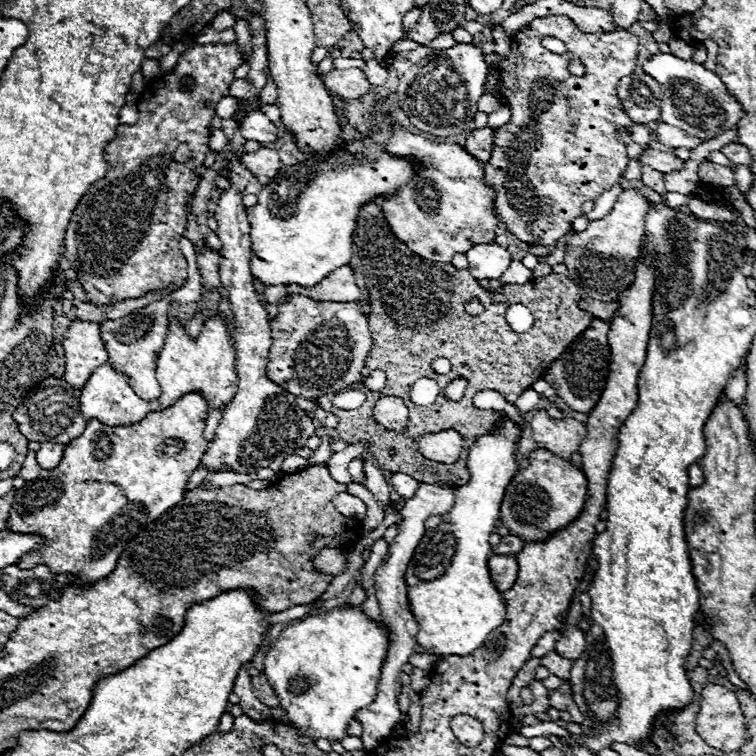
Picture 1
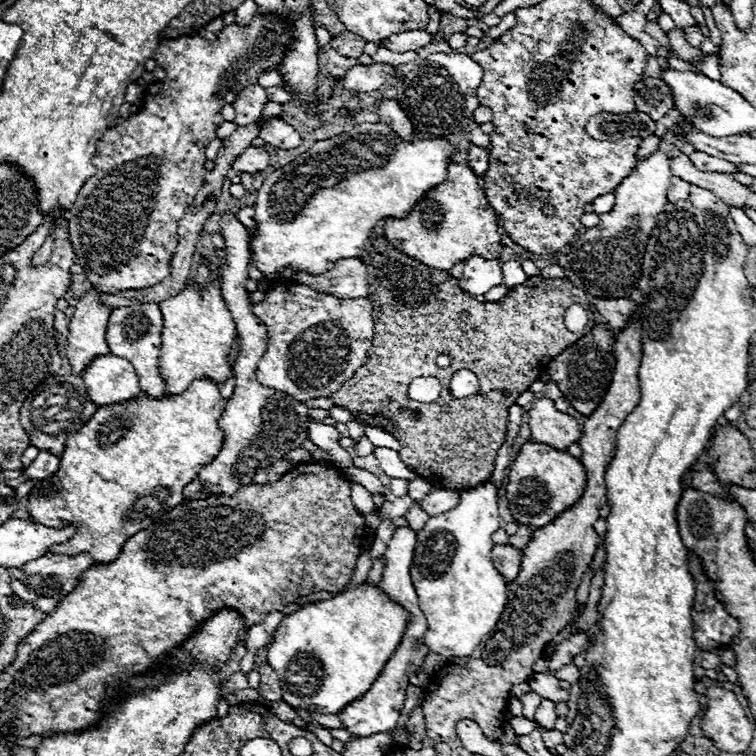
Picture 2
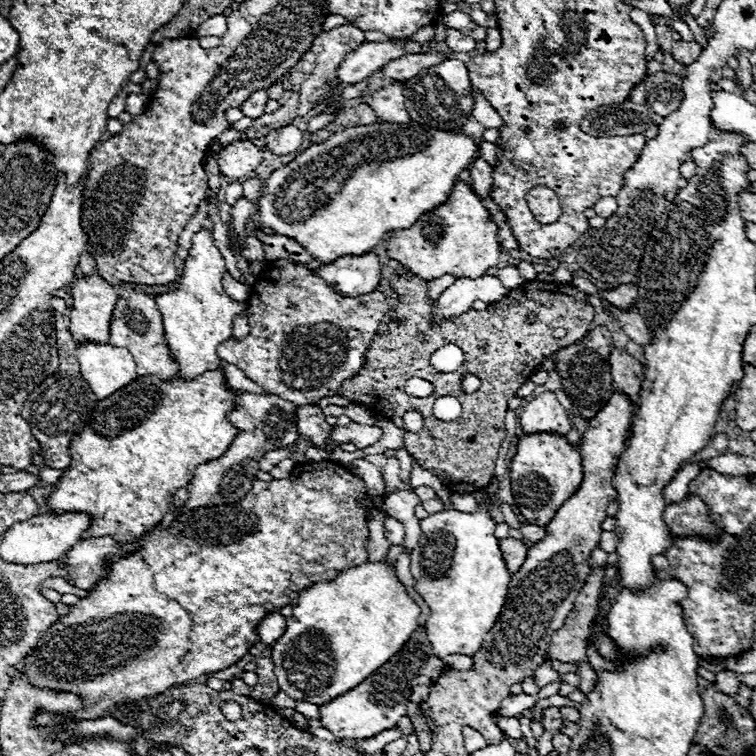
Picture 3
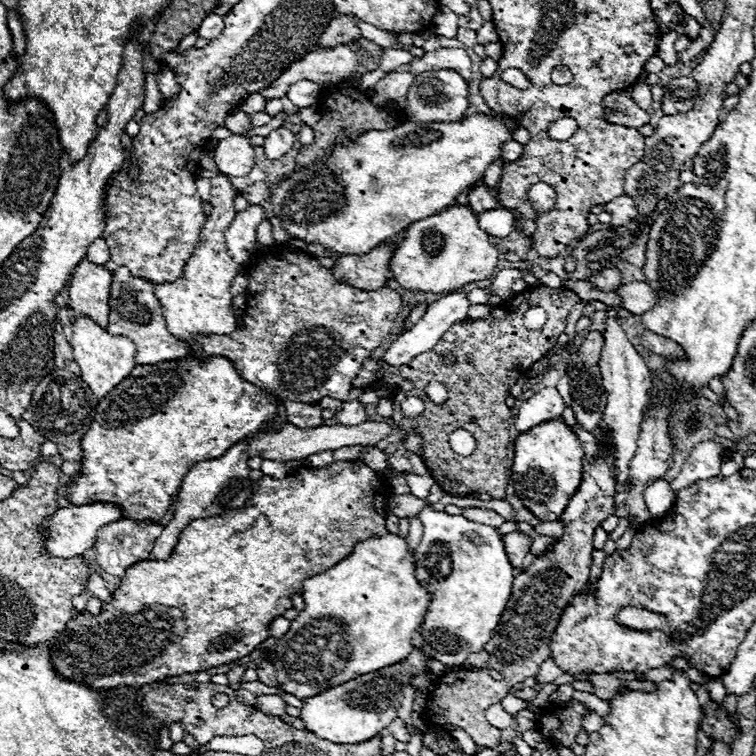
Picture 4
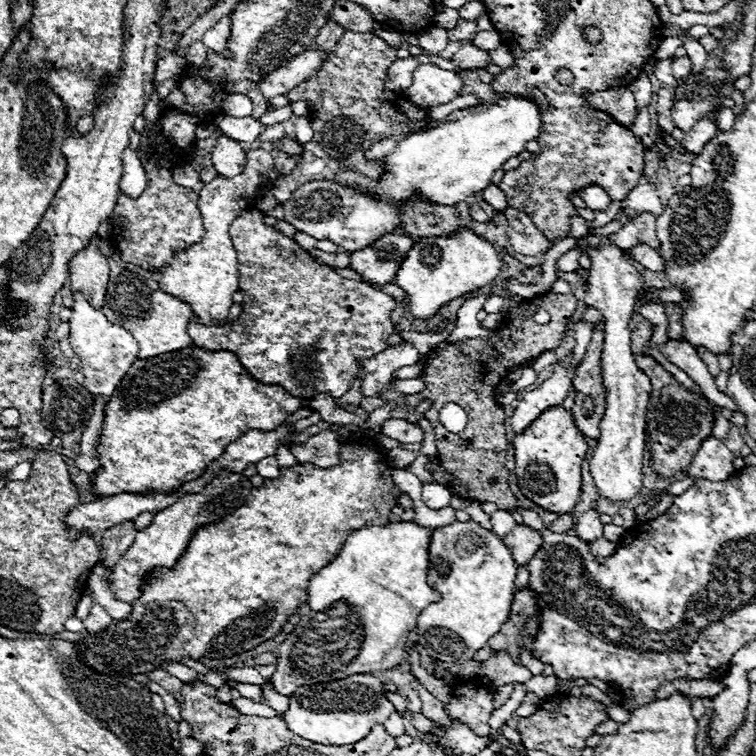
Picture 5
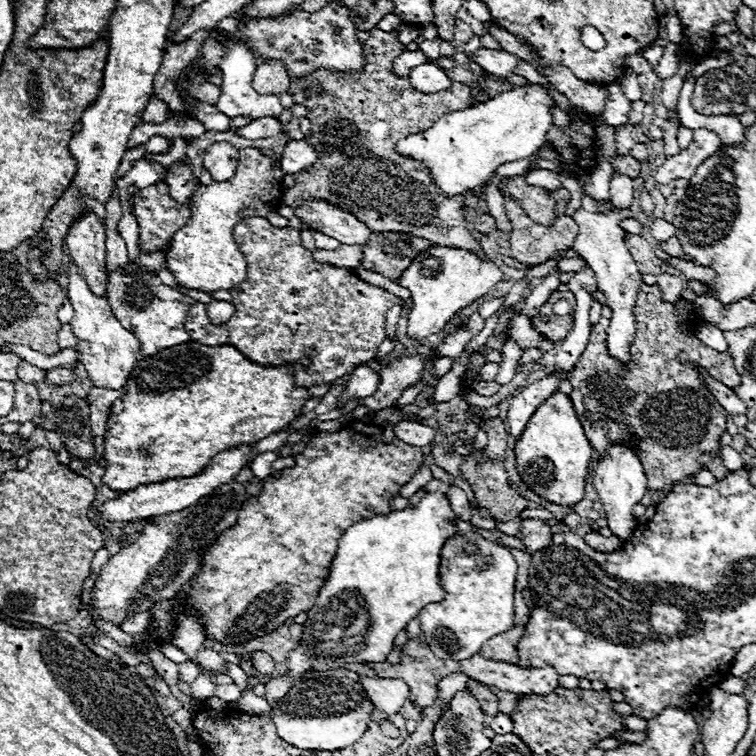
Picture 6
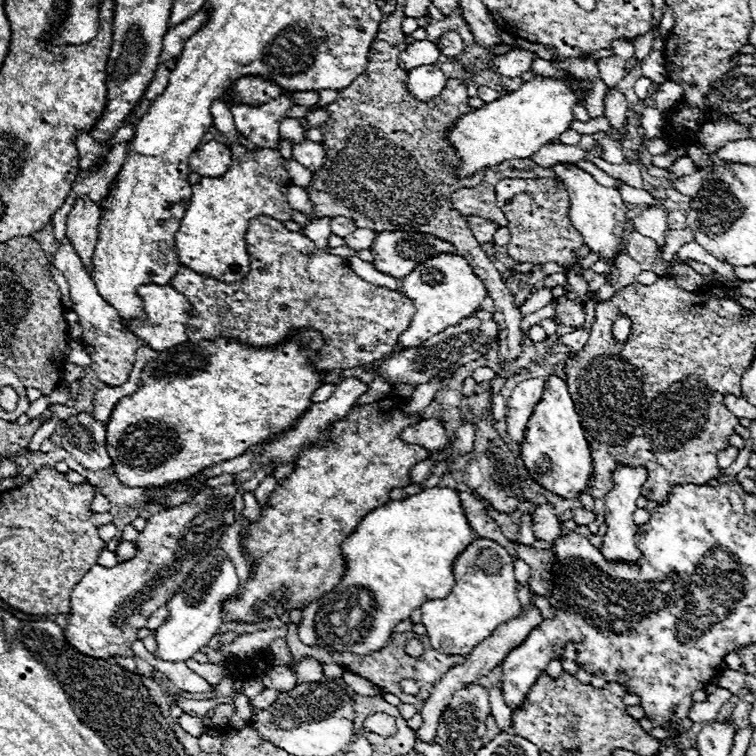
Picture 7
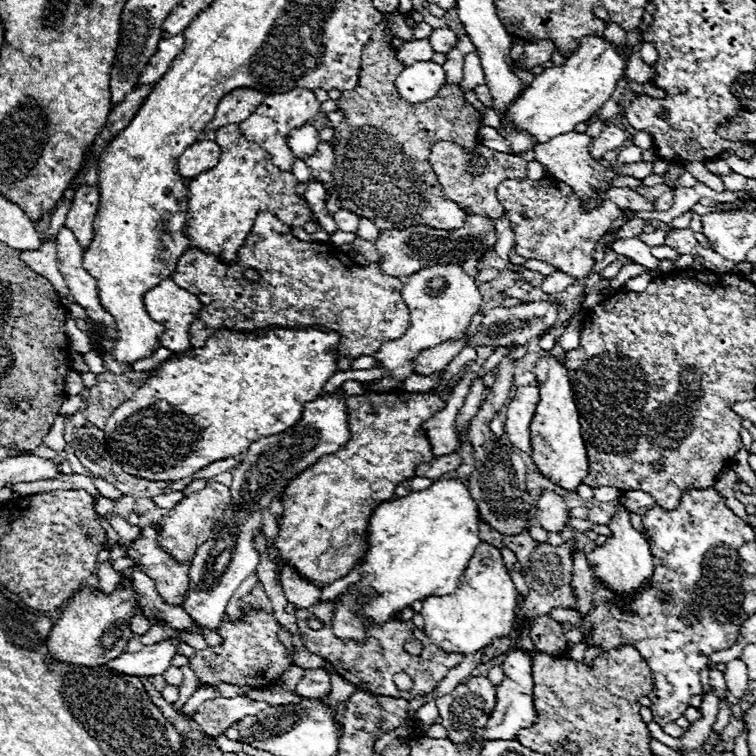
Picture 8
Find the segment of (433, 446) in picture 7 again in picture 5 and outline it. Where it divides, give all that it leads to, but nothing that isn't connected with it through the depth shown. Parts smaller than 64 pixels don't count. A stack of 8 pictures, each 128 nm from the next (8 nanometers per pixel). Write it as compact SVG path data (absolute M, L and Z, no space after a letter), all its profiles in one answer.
M390 418L382 424L382 432L398 442L404 444L420 444L424 440L424 432L420 426L410 424L406 420L398 420L398 418Z

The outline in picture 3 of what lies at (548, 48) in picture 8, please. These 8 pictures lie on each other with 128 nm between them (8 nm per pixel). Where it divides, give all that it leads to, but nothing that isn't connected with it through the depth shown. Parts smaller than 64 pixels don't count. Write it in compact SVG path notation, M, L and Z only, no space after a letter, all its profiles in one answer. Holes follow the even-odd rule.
M420 52L420 54L402 56L398 60L390 60L390 64L386 64L380 70L392 80L408 80L412 76L418 76L418 72L432 68L434 64L442 64L442 60L448 60L448 56L440 52L434 52L434 54ZM472 88L472 98L474 98L472 116L474 116L480 124L484 124L484 128L500 130L500 128L504 126L504 122L502 122L502 118L498 116L498 112L486 102L486 98L484 98L480 92L476 92L474 88Z

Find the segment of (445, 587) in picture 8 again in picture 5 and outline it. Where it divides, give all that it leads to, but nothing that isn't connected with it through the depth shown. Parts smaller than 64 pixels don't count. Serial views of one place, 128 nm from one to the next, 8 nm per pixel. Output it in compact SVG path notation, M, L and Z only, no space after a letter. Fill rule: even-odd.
M424 484L424 490L422 490L422 502L432 508L432 510L440 510L444 506L450 504L450 498L452 498L452 492L442 486L442 484ZM400 521L397 523L388 522L386 526L362 526L358 528L354 534L350 534L346 538L346 544L342 548L342 552L328 564L324 566L318 574L312 576L310 584L308 584L308 606L310 606L310 624L314 626L314 632L310 628L294 628L292 634L286 636L286 640L280 644L278 648L278 662L276 662L276 672L272 674L270 678L270 684L274 686L274 690L278 694L284 694L284 696L290 696L298 686L304 686L304 684L318 684L318 682L330 682L330 680L342 680L346 676L352 676L352 674L362 674L362 672L378 672L378 670L388 670L388 668L394 668L402 662L404 658L404 644L406 644L406 638L408 638L408 632L412 628L416 628L416 618L420 616L420 612L432 604L432 602L438 602L442 596L432 588L428 586L426 578L428 578L428 566L430 564L430 554L428 554L428 548L430 548L430 537L433 529L426 528L415 524L414 522Z

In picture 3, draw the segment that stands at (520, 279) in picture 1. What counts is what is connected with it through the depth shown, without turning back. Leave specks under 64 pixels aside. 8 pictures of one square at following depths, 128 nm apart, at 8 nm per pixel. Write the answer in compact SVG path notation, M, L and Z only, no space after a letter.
M514 266L500 268L496 276L500 278L500 282L502 282L502 284L504 284L508 290L516 290L516 288L520 288L520 286L522 286L522 280L520 280L520 276L518 276L518 270L516 270Z

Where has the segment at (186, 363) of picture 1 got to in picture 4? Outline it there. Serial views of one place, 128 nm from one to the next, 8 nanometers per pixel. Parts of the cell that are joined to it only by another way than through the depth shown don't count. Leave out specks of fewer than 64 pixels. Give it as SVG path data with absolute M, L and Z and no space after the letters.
M214 176L210 178L210 202L208 202L208 216L202 228L202 242L194 250L192 258L184 264L182 276L174 282L156 284L156 296L164 308L166 324L172 334L186 340L194 350L196 356L202 356L202 346L196 342L194 334L230 334L236 330L236 316L232 308L232 282L238 276L240 266L230 258L224 232L234 222L234 196L238 190L232 186L228 176Z

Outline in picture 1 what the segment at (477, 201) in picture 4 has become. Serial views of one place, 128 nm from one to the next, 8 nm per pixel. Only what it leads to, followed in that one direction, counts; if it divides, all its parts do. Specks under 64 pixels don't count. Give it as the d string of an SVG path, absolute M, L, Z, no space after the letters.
M480 128L468 134L466 138L466 152L470 152L476 160L482 160L486 164L492 156L492 146L494 146L494 130L492 128Z

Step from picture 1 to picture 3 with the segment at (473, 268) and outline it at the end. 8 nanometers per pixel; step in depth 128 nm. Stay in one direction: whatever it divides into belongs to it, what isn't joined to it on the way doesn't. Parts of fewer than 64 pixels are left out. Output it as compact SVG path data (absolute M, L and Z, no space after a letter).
M480 276L476 280L460 278L450 288L446 288L434 304L434 322L450 320L454 316L462 316L472 308L474 300L482 300L486 304L494 304L508 294L508 288L496 276Z

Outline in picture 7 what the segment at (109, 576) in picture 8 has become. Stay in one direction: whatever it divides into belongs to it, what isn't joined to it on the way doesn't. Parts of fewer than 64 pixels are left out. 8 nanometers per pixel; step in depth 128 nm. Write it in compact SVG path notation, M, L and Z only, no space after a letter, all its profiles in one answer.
M124 541L120 543L115 551L117 562L124 562L125 560L131 559L136 553L134 543L131 541Z

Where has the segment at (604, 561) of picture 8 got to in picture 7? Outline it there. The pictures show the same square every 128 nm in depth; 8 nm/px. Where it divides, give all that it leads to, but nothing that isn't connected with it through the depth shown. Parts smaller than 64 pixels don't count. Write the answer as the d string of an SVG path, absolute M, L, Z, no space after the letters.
M618 464L618 468L614 470L614 488L604 498L606 500L606 514L604 514L606 520L604 522L608 526L608 532L606 532L606 536L602 536L604 544L602 544L600 552L602 552L602 556L606 556L606 560L618 560L618 562L626 560L626 562L636 564L642 558L642 552L636 548L636 540L634 540L638 526L634 524L632 514L636 510L636 500L640 496L640 488L642 488L644 480L646 480L646 472L640 468L630 468L630 466Z

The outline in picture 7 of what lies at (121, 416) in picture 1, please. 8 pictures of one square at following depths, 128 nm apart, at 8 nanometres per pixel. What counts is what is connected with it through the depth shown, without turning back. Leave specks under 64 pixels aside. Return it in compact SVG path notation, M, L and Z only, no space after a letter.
M70 242L68 244L62 244L58 248L58 252L54 254L54 266L64 274L66 282L70 286L72 310L78 314L78 318L80 318L78 322L82 326L84 350L92 358L92 366L90 368L108 386L120 386L120 384L124 384L128 380L130 372L132 372L132 366L134 366L134 350L142 342L120 324L118 312L114 308L110 308L110 304L98 294L98 288L96 288L94 280L86 272L80 256L76 254L76 250L74 250L74 246Z

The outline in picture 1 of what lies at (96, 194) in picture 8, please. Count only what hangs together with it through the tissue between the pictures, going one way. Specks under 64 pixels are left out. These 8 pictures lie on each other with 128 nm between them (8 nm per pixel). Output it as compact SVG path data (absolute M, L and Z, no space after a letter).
M72 320L68 334L62 340L66 354L66 374L74 388L82 388L92 370L108 362L108 352L100 338L100 324L86 320Z

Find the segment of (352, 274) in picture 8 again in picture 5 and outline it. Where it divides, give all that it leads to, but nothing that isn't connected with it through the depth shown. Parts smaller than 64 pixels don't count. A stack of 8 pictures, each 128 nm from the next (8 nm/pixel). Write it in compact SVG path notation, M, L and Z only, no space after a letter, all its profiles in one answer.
M252 210L252 212L244 212L240 214L234 224L230 226L230 238L234 240L234 248L238 252L238 260L240 260L240 292L244 296L244 300L240 302L242 306L242 312L236 320L232 320L230 324L226 326L206 326L206 324L200 324L198 316L192 316L188 320L188 334L190 338L194 340L196 346L204 348L204 350L230 350L238 356L238 360L242 362L242 366L260 382L264 384L280 384L284 386L292 396L296 398L312 398L320 392L326 392L330 396L342 396L346 390L350 390L352 386L352 380L358 376L360 372L360 360L366 360L366 358L372 358L376 356L378 352L382 352L386 348L386 340L388 336L394 332L392 328L392 322L390 322L390 314L396 306L396 300L380 290L374 290L372 286L364 284L364 282L356 282L356 280L348 280L348 278L342 278L340 274L336 274L332 268L324 266L324 264L318 264L304 248L298 246L298 242L294 238L288 238L284 236L282 232L278 232L276 228L272 226L266 226L264 224L264 214L258 212L258 210Z

